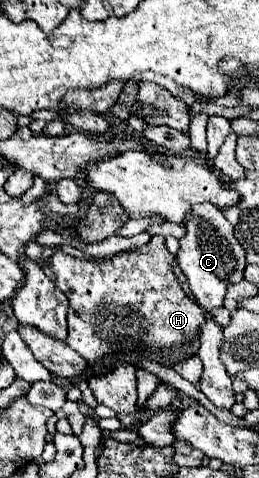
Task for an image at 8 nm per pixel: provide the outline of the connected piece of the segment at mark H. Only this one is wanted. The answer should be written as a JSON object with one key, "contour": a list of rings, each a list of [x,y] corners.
{"contour":[[[153,236],[145,246],[131,252],[121,252],[109,262],[101,264],[79,260],[57,250],[51,256],[49,268],[55,274],[57,288],[65,292],[69,300],[67,344],[87,362],[99,362],[105,354],[147,354],[147,350],[153,352],[153,342],[157,342],[157,352],[165,352],[189,342],[195,334],[199,334],[205,316],[197,302],[183,292],[177,276],[173,274],[173,264],[177,262],[175,258],[177,256],[165,248],[163,236]]]}

